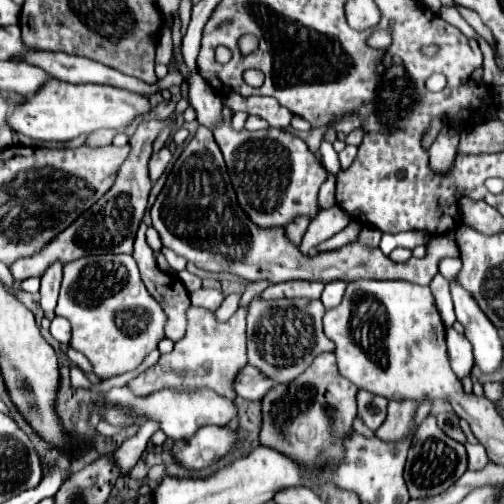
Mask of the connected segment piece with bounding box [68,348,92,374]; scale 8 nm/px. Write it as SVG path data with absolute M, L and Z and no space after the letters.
M68 350L68 356L70 356L70 360L72 360L72 364L76 364L82 372L86 372L86 374L90 374L92 372L92 364L88 362L88 358L82 354L82 352L76 352L76 350Z

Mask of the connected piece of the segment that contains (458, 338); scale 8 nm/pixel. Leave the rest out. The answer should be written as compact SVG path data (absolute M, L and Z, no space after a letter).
M454 328L446 330L446 342L448 342L448 356L452 370L458 374L458 378L464 378L474 366L472 344L468 342L466 336L458 334Z

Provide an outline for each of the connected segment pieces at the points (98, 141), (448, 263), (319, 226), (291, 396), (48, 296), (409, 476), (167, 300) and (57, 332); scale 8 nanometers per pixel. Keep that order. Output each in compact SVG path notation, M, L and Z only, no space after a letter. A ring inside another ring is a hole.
M98 130L88 136L86 144L88 146L106 146L106 144L112 144L114 136L116 136L116 130Z
M444 258L440 264L438 264L438 270L444 278L454 278L458 272L460 272L460 260L456 258Z
M332 206L328 210L322 210L318 214L318 218L308 226L308 230L302 238L302 246L300 246L302 254L304 256L312 254L320 240L330 238L332 234L346 228L350 222L352 222L352 216L348 216L344 210L340 210L340 206Z
M318 354L314 362L292 382L272 386L262 398L260 444L268 446L308 470L320 470L324 464L342 462L344 438L352 432L356 418L358 388L340 376L334 354Z
M58 262L50 264L50 268L44 272L42 286L40 286L40 296L42 296L40 304L42 304L42 310L46 312L46 316L54 316L60 282L62 282L62 264L58 264Z
M428 416L416 430L412 438L412 446L408 450L404 480L410 490L410 498L426 498L438 496L446 492L464 472L466 472L466 448L454 440L450 440L436 424L436 416Z
M142 222L136 234L134 242L134 260L138 262L142 280L148 288L148 292L160 302L164 312L168 314L168 326L166 336L174 342L178 342L186 334L186 310L190 308L190 296L184 284L168 274L162 272L154 262L154 252L146 242L146 224Z
M56 316L56 318L52 320L52 324L50 324L50 332L52 332L52 336L54 336L58 342L62 342L62 344L68 344L68 342L70 342L70 322L68 322L66 318Z

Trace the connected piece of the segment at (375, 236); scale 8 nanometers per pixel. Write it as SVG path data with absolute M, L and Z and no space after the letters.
M364 226L364 228L360 230L360 234L358 234L356 242L358 242L358 244L362 244L362 246L368 246L368 248L378 248L380 236L382 236L382 232L380 232L380 230L376 230L374 226Z

